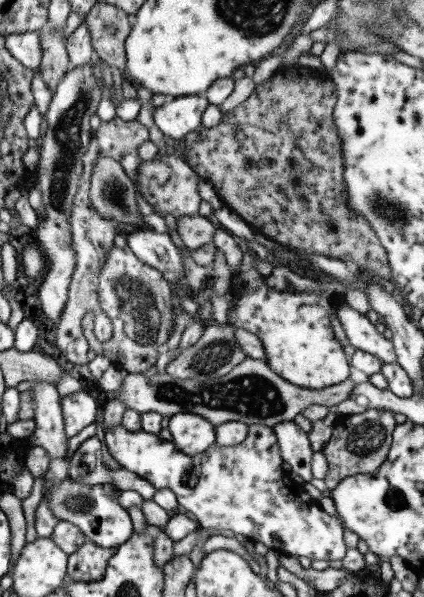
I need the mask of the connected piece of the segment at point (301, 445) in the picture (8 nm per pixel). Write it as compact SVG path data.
M293 421L280 422L273 425L272 433L276 435L276 444L281 459L286 462L291 472L301 476L303 483L308 482L311 476L311 454L307 433L302 432Z

